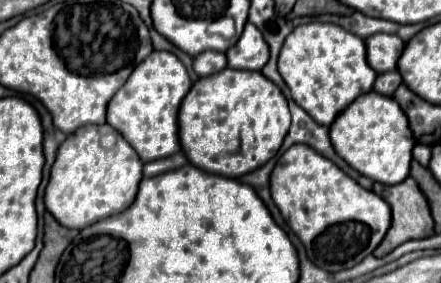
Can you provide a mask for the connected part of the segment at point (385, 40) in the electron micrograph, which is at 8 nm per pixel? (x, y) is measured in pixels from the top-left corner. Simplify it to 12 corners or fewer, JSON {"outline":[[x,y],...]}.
{"outline":[[375,33],[365,39],[367,63],[393,71],[405,47],[399,37]]}

